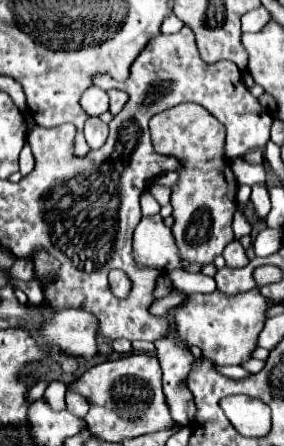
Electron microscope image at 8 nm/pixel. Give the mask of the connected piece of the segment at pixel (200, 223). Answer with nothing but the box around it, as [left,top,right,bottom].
[150,103,238,265]

